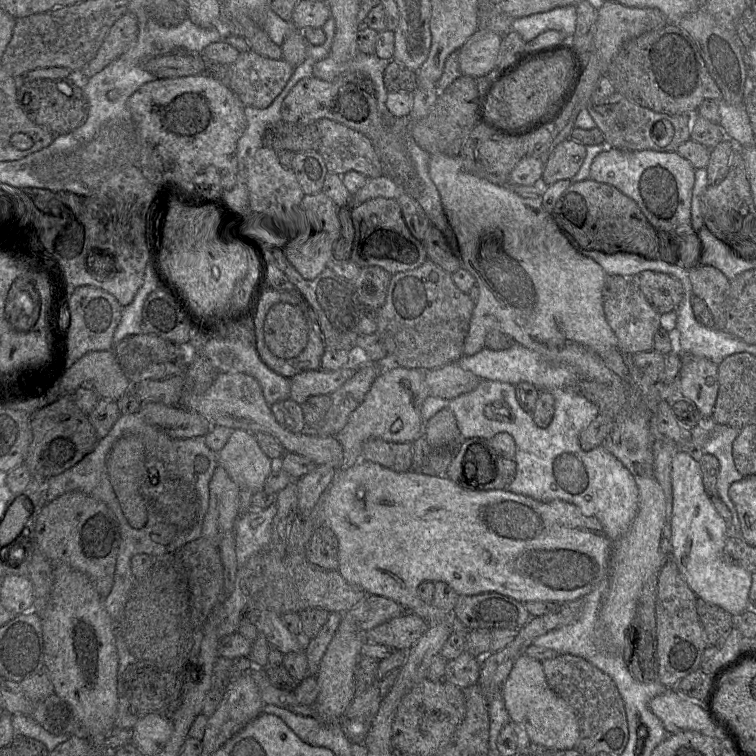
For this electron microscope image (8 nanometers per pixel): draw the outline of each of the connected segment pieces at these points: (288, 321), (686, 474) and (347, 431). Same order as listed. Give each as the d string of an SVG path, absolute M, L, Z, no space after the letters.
M279 302L269 309L263 332L265 344L273 355L283 359L294 358L307 345L307 318L298 306Z
M680 450L672 460L671 557L698 598L715 604L735 618L750 607L752 573L726 564L722 552L727 538L724 519L705 491L697 452Z
M400 365L381 370L362 402L350 414L347 424L337 435L343 446L344 467L351 467L361 460L363 444L369 438L394 443L412 443L420 437L423 430L421 408L428 395L424 370Z

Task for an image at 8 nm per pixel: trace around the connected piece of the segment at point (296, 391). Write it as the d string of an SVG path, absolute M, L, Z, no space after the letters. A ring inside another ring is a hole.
M355 357L349 364L337 370L307 370L290 379L290 398L303 404L311 396L331 395L355 373L361 360Z

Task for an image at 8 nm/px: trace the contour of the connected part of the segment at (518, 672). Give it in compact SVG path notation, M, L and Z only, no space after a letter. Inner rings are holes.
M526 655L518 657L501 693L510 720L525 728L531 742L550 750L575 748L579 738L576 712L550 688L540 661Z

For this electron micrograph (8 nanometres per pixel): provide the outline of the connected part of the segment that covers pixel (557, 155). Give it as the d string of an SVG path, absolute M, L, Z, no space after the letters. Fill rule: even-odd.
M570 138L561 142L544 164L540 186L548 187L560 180L570 180L580 170L585 155L585 145Z

